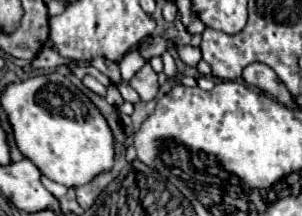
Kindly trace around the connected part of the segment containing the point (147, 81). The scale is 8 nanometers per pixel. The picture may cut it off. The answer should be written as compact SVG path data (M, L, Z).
M144 63L144 67L130 79L130 87L134 87L138 91L142 101L152 101L158 95L158 89L160 89L158 75L150 67L150 63Z

